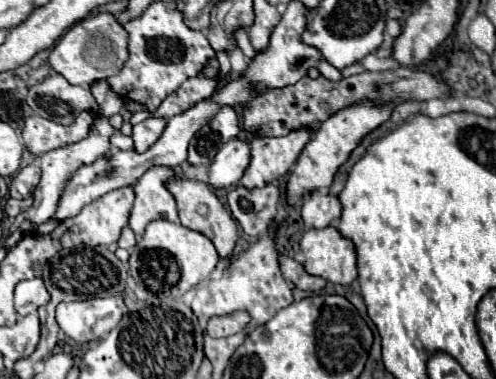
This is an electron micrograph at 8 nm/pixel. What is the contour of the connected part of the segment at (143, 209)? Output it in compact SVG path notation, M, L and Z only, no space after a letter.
M151 167L135 183L135 203L131 209L129 227L137 237L141 237L145 227L155 219L167 219L171 223L179 221L175 199L165 187L167 179L173 179L173 171L169 167Z

